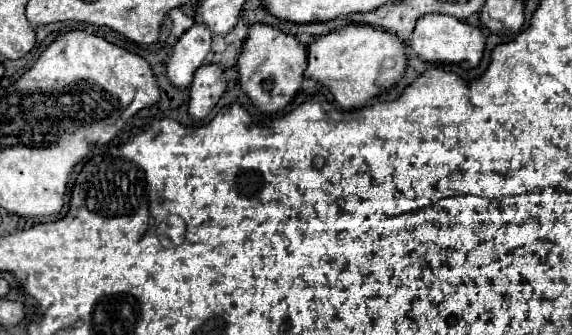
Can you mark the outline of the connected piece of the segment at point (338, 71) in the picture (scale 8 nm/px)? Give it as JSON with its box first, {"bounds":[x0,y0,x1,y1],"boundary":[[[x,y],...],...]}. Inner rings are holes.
{"bounds":[306,26,408,108],"boundary":[[[344,26],[342,32],[330,32],[326,36],[316,38],[308,46],[308,68],[306,68],[306,78],[314,78],[316,82],[328,86],[336,98],[336,102],[342,108],[360,108],[368,100],[388,92],[392,86],[398,84],[398,80],[404,76],[408,66],[408,56],[406,56],[406,44],[396,36],[388,34],[380,28],[374,26]]]}

